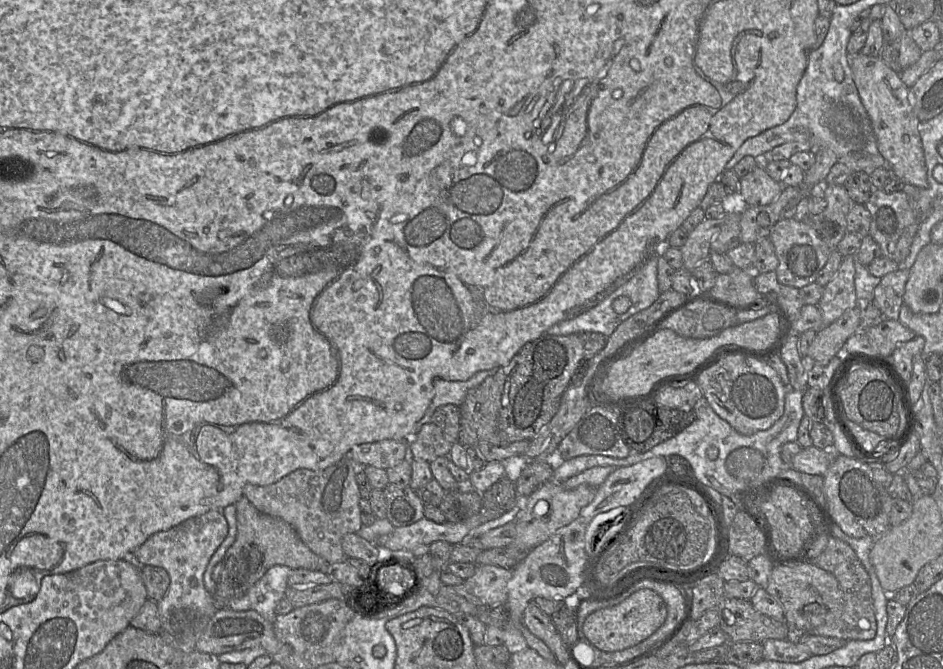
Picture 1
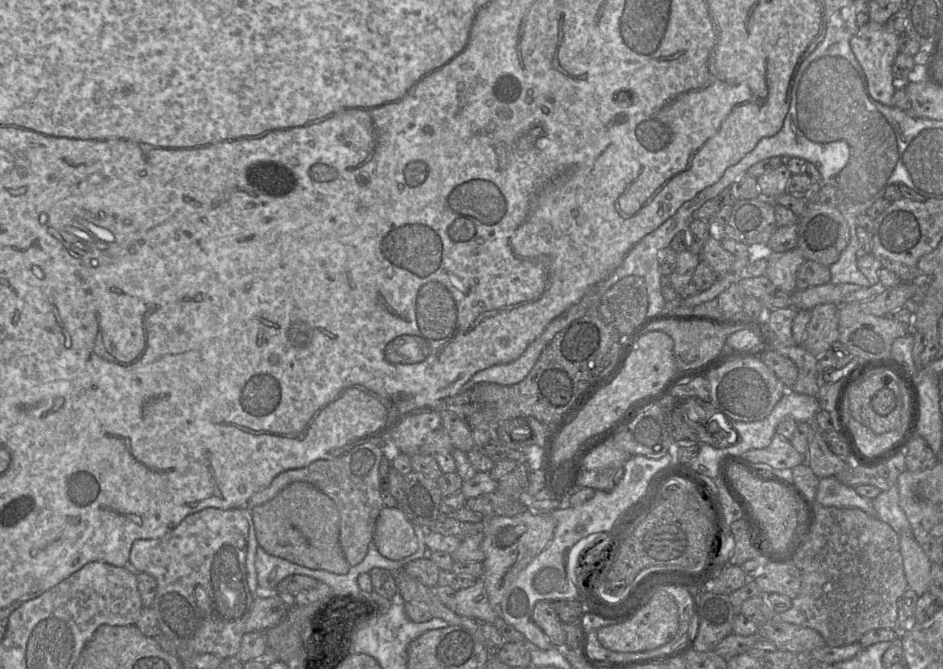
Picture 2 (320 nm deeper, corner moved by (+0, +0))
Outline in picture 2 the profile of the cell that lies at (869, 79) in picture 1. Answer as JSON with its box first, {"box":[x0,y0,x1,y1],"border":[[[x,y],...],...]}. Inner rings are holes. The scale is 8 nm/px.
{"box":[850,22,899,106],"border":[[[867,22],[850,39],[851,50],[865,73],[871,97],[886,106],[891,106],[898,85],[893,76],[892,65],[899,53],[899,36],[899,33],[889,31],[885,25]]]}

